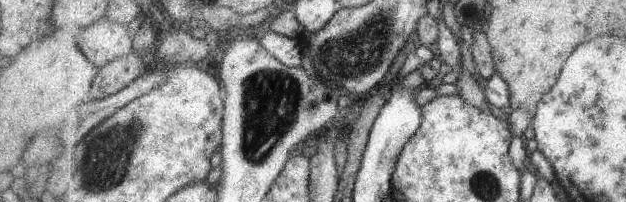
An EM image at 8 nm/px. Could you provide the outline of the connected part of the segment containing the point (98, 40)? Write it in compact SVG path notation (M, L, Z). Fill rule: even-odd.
M99 19L77 37L83 53L93 65L104 66L111 60L129 55L133 50L133 37L125 23Z

